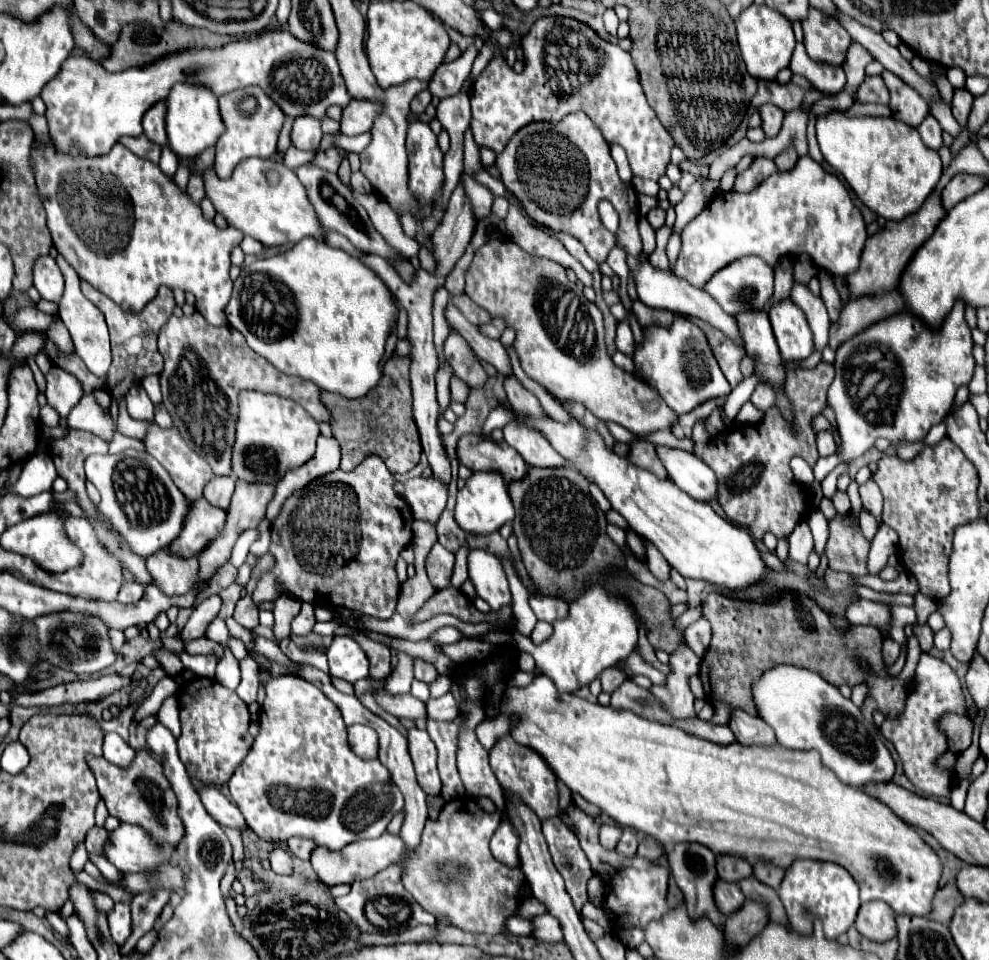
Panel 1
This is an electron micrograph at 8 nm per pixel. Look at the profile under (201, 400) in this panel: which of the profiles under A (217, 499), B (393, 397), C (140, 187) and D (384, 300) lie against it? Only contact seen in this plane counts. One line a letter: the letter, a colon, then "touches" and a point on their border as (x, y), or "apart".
A: touches (222, 475)
B: touches (326, 406)
C: touches (207, 320)
D: touches (271, 362)

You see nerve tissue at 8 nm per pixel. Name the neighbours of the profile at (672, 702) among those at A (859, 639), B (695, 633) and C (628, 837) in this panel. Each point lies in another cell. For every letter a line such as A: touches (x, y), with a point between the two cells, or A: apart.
A: touches (700, 665)
B: touches (692, 650)
C: apart

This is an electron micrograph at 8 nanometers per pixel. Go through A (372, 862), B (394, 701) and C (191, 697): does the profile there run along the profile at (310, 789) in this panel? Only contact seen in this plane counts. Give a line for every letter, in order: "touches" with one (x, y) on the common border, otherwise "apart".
A: touches (349, 844)
B: apart
C: touches (241, 761)

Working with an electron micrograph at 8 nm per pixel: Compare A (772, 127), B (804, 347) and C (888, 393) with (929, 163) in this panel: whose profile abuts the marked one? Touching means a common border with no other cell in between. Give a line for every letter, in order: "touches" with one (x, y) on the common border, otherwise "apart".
A: apart
B: apart
C: apart

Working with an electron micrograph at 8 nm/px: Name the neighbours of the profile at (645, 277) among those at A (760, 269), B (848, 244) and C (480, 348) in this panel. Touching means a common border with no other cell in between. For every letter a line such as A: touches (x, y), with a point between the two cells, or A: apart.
A: touches (718, 303)
B: touches (685, 280)
C: apart

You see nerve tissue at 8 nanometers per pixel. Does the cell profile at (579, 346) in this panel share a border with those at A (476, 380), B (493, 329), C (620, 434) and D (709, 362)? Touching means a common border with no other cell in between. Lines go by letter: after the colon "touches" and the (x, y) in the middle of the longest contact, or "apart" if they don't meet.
A: apart
B: touches (500, 318)
C: touches (622, 426)
D: touches (654, 388)

